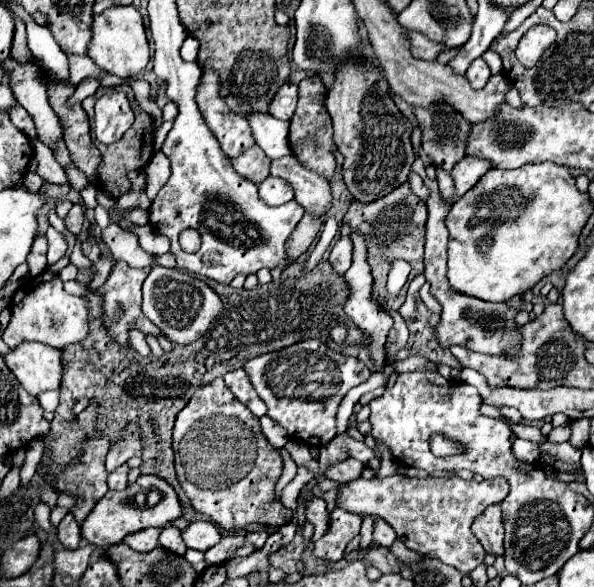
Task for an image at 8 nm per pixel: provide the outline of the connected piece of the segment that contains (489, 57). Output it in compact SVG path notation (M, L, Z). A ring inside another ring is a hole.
M487 50L481 58L483 58L483 60L487 62L487 66L491 68L491 74L499 74L499 72L503 70L503 66L501 66L501 58L499 58L499 54L497 54L497 52Z

